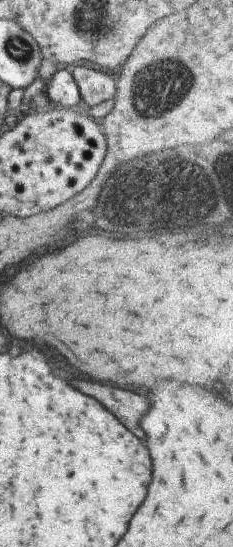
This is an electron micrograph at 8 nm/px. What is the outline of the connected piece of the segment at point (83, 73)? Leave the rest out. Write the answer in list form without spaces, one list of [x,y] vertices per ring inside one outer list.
[[[70,66],[70,72],[79,90],[80,98],[88,106],[114,98],[115,83],[111,76],[84,66]]]

